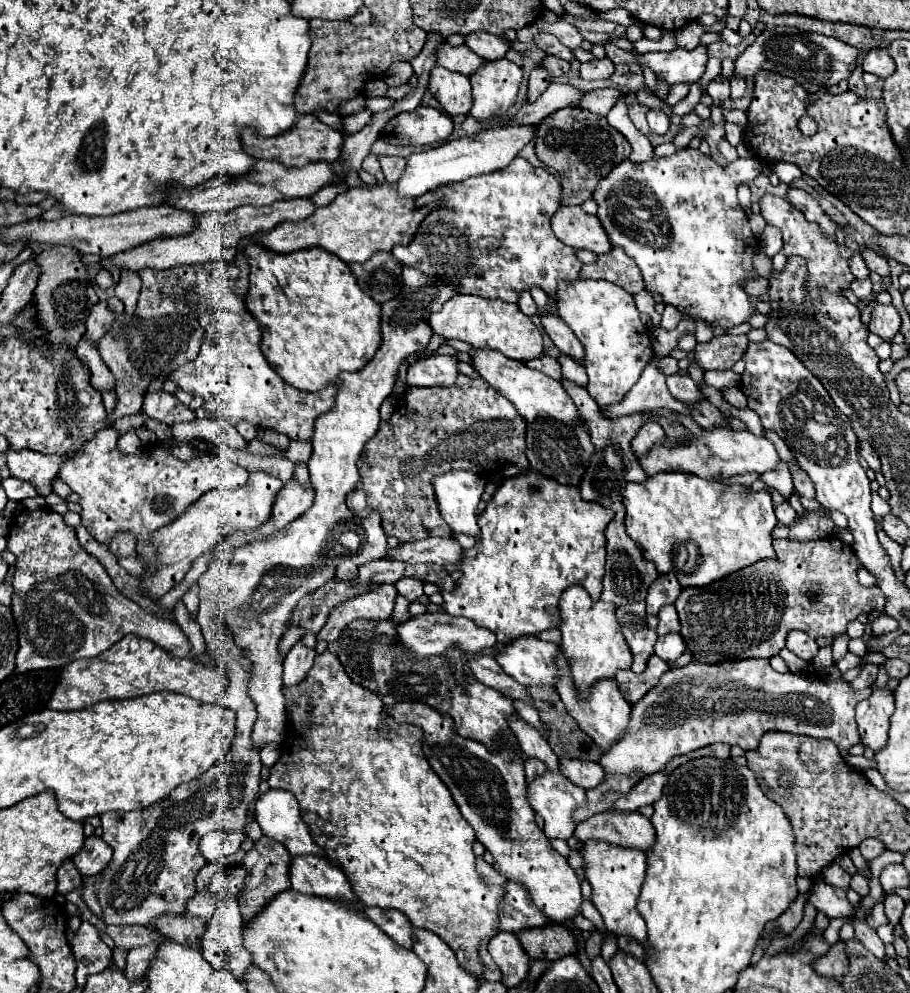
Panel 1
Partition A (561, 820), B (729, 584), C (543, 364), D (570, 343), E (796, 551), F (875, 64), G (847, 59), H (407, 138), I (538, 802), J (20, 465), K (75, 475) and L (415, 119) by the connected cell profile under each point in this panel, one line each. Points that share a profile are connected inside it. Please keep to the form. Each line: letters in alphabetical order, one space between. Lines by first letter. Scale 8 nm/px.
A I
B E
C
D
F
G
H L
J
K

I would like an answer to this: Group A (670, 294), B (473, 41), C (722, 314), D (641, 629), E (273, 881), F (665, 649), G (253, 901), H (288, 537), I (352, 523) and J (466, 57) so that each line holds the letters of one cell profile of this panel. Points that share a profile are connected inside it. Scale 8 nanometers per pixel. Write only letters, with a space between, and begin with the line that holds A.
A C
B
D
E G
F
H I
J

